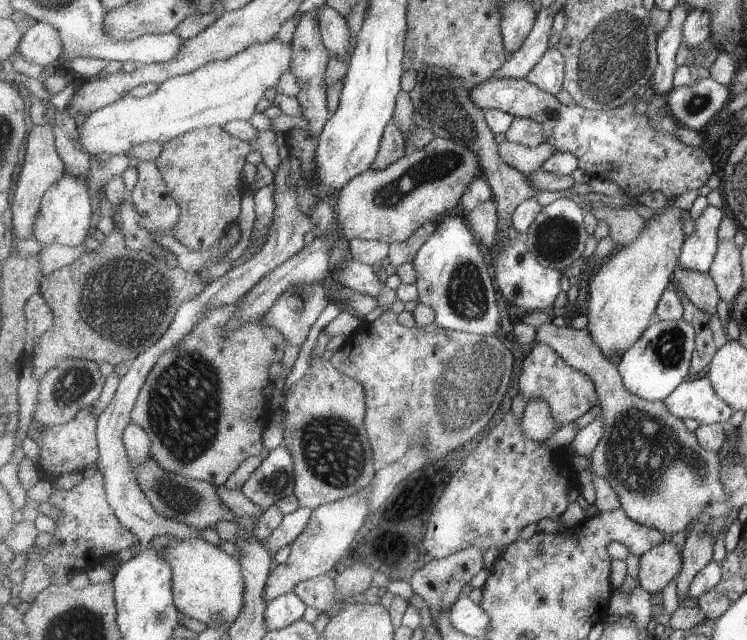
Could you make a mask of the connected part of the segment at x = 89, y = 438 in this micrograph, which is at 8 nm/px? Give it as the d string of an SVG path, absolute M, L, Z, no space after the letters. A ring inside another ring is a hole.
M93 406L82 408L67 424L44 426L33 422L28 436L41 445L41 454L37 460L45 472L60 477L62 474L85 470L86 466L98 466L98 416L93 414ZM41 430L41 432L38 432Z

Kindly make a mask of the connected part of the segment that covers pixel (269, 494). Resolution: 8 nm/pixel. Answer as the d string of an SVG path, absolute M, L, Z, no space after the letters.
M285 446L270 451L242 491L257 506L268 509L281 498L294 494L295 485L295 456Z

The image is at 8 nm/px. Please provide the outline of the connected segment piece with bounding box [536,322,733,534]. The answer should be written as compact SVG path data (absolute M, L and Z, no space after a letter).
M552 322L545 323L537 328L536 340L537 344L547 345L558 351L572 367L585 372L594 380L598 388L598 404L603 408L601 418L605 422L606 431L593 451L592 474L605 478L613 486L613 490L619 495L623 510L626 510L631 520L669 534L676 534L687 530L692 526L691 521L697 521L703 516L711 519L725 518L731 512L731 494L722 482L721 456L715 451L707 450L699 442L695 431L691 432L682 418L675 416L664 401L649 402L631 394L623 384L619 367L603 354L587 327L578 330L565 326L557 327Z

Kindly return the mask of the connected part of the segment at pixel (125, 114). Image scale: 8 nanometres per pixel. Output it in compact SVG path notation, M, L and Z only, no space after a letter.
M277 37L269 42L255 44L222 61L202 66L186 75L177 75L159 85L159 90L146 97L131 94L89 114L79 126L79 142L91 154L128 154L135 145L146 142L165 144L182 134L207 128L224 127L228 122L250 121L257 113L261 98L272 95L281 76L291 70L293 46Z

